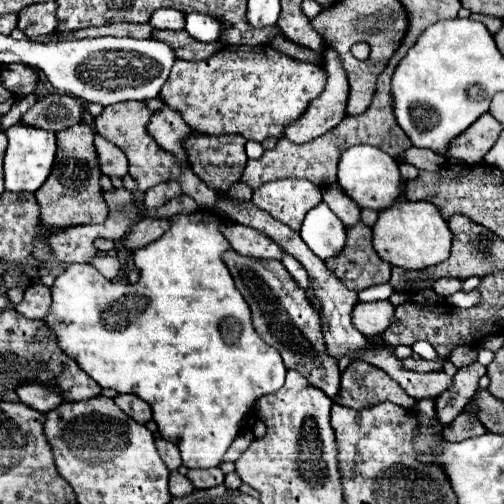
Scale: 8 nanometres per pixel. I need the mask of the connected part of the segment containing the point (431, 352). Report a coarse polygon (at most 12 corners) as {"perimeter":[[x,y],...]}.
{"perimeter":[[416,342],[412,350],[424,360],[434,360],[438,354],[430,342]]}

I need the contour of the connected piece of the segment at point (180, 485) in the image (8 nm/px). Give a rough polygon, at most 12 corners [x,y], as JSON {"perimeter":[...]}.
{"perimeter":[[178,470],[170,472],[168,488],[174,498],[194,490],[192,482]]}

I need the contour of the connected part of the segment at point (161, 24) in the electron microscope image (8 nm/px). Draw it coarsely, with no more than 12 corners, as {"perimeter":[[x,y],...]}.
{"perimeter":[[160,8],[150,18],[156,30],[182,30],[186,14]]}

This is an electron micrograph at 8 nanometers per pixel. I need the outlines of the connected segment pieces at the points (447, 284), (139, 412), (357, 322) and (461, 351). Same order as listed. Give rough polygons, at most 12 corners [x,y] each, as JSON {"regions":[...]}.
{"regions":[[[452,276],[434,282],[434,292],[450,296],[462,290],[462,280]],[[118,394],[114,402],[138,424],[152,420],[150,406],[136,394]],[[358,302],[352,324],[366,336],[380,336],[394,318],[394,306]],[[456,346],[450,360],[456,368],[476,362],[474,346]]]}

